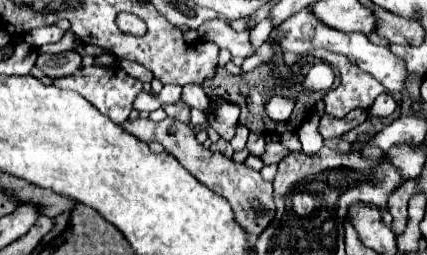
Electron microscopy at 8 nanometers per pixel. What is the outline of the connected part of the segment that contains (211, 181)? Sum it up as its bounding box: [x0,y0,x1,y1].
[121,118,275,236]

